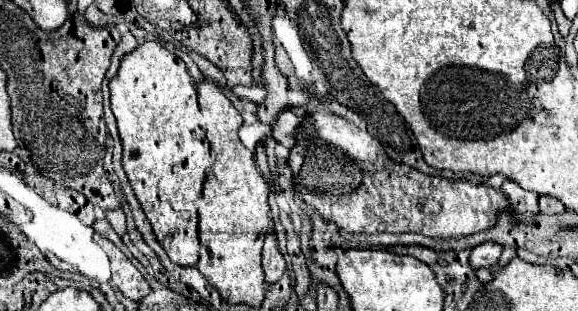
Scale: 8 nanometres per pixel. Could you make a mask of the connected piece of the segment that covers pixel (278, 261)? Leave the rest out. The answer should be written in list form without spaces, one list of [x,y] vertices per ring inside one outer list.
[[[273,231],[265,237],[265,245],[263,245],[263,271],[265,271],[265,283],[267,285],[273,285],[285,273],[285,259],[279,253],[277,237],[275,237]]]

